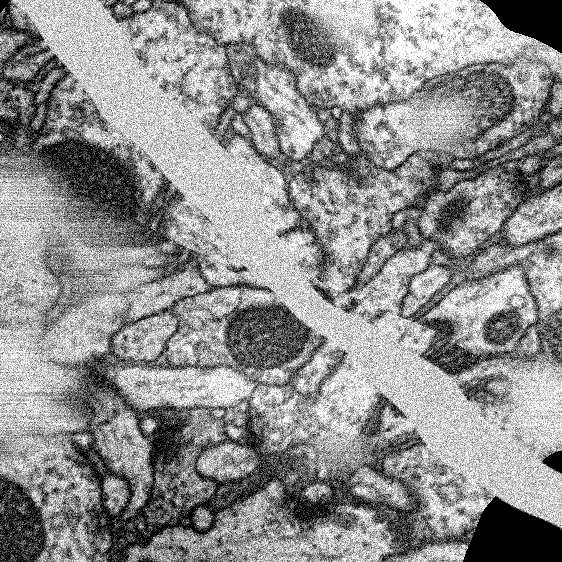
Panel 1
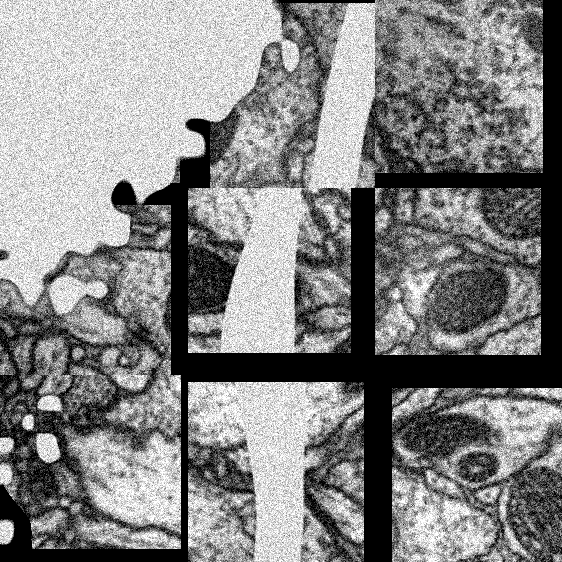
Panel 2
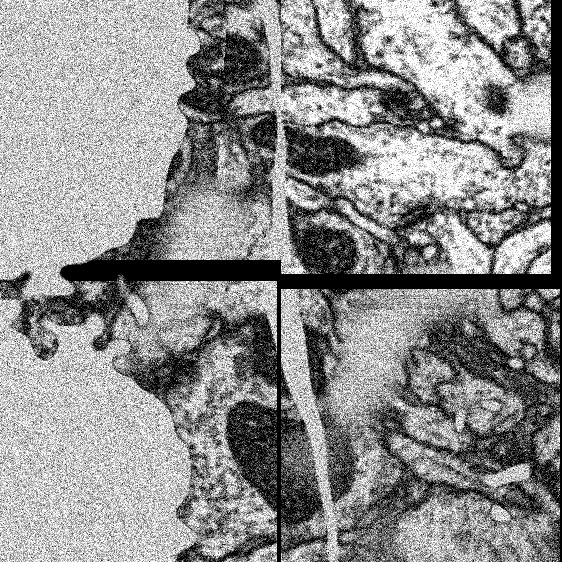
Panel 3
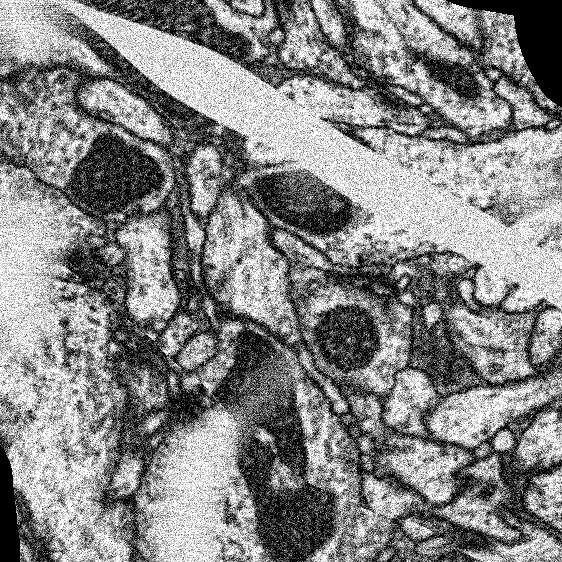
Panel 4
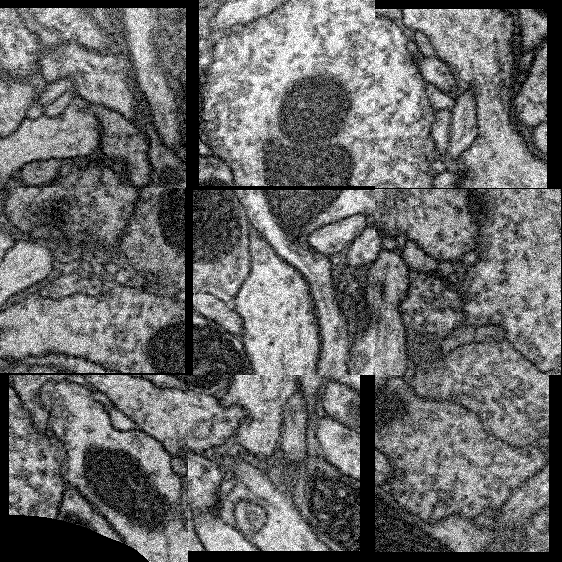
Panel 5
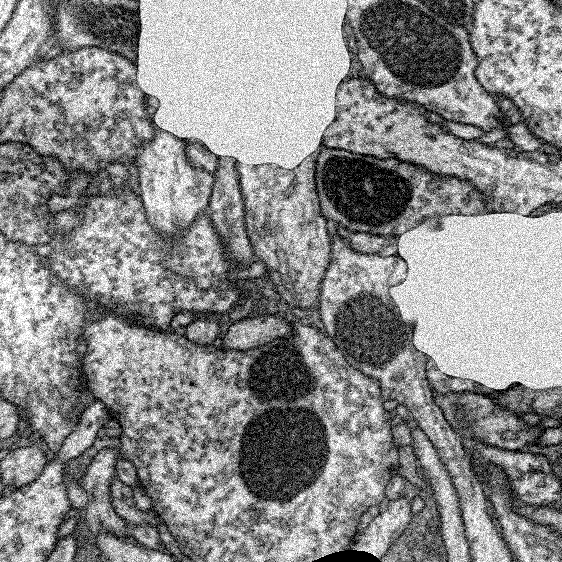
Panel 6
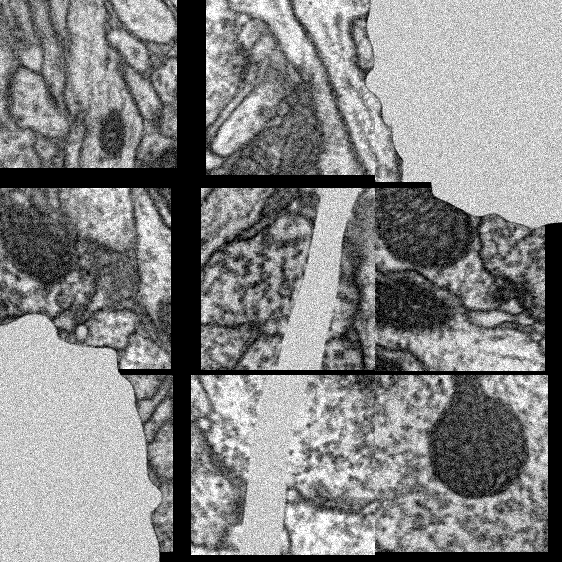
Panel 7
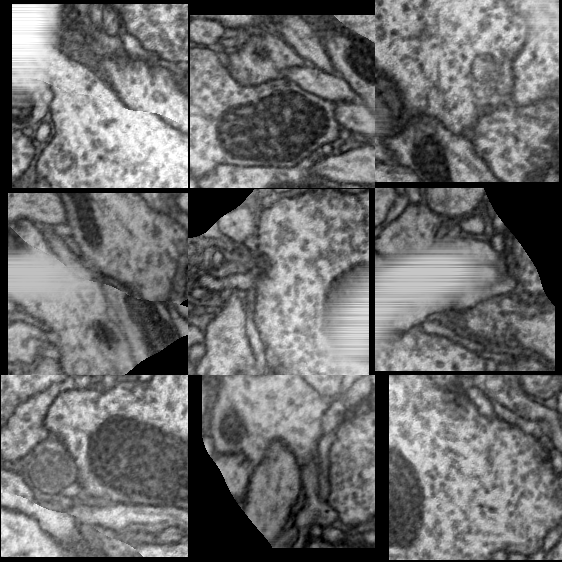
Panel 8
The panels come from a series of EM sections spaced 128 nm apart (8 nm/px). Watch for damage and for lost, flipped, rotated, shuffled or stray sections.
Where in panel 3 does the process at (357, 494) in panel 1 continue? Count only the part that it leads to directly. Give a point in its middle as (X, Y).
(336, 22)

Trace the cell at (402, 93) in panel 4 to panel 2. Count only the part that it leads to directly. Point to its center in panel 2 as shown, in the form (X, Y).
(432, 529)

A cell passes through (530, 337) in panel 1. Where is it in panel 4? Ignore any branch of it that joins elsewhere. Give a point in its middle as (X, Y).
(245, 0)

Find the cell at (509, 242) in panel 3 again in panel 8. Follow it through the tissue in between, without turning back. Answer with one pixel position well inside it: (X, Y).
(274, 482)

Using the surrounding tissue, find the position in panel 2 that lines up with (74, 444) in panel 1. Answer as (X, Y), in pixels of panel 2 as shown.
(9, 330)

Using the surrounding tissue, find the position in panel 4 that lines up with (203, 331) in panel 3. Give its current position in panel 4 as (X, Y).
(201, 353)

